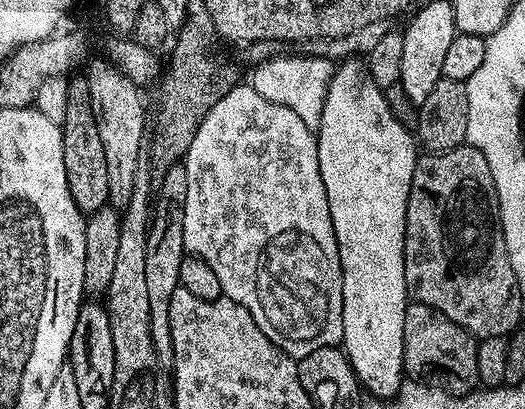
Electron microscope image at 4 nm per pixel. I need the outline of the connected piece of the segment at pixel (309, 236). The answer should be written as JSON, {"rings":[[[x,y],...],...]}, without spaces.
{"rings":[[[236,83],[226,95],[217,99],[217,103],[213,103],[209,115],[205,115],[201,127],[197,127],[197,135],[193,135],[193,143],[187,152],[185,164],[189,175],[189,195],[185,198],[186,252],[192,257],[205,259],[205,263],[213,267],[217,279],[221,279],[223,296],[230,301],[241,303],[241,307],[245,307],[249,315],[253,315],[257,327],[266,331],[268,337],[276,342],[280,349],[291,351],[294,350],[294,345],[307,347],[319,338],[322,344],[338,346],[343,340],[343,272],[333,231],[333,219],[329,211],[329,199],[325,195],[325,183],[321,179],[319,138],[316,130],[303,122],[297,111],[289,111],[289,107],[265,99],[249,83]]]}

